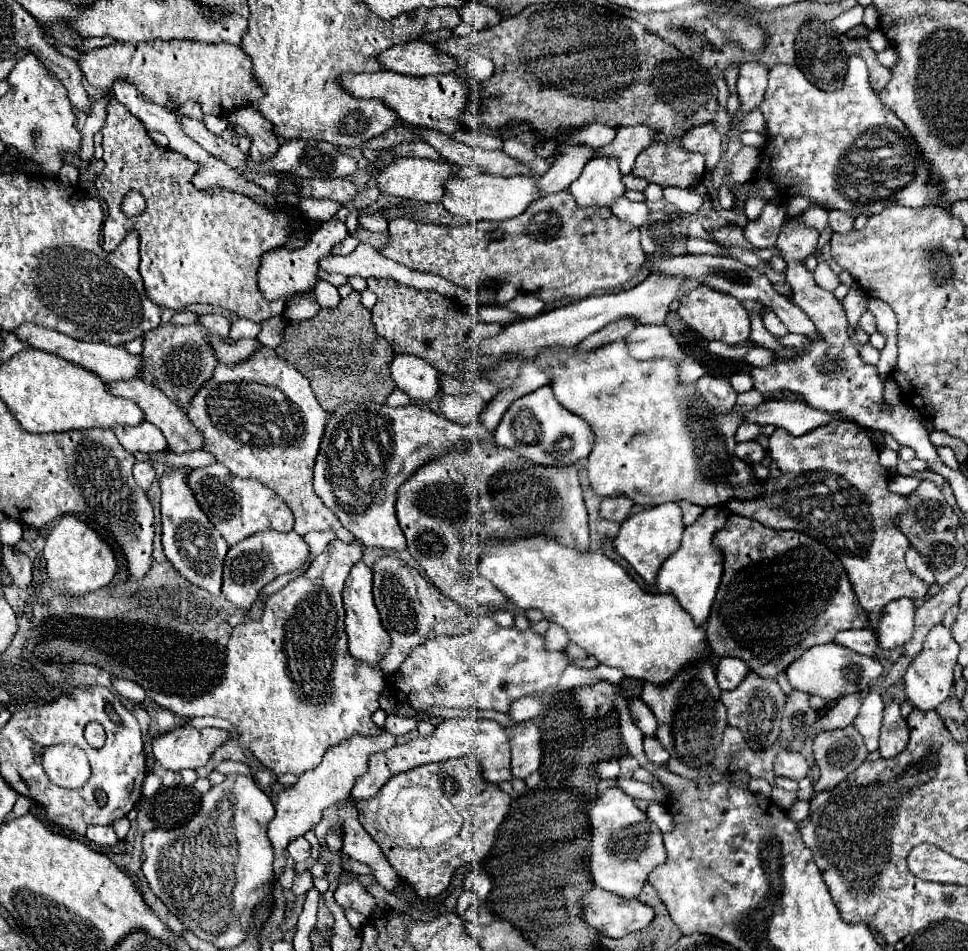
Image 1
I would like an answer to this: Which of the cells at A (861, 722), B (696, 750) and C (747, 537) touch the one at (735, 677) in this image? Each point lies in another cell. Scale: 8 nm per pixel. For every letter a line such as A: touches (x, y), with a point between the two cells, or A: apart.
A: apart
B: touches (715, 677)
C: touches (737, 658)

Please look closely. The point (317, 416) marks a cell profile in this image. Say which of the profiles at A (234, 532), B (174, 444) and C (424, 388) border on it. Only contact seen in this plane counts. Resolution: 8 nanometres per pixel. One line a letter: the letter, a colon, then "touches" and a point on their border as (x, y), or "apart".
A: touches (261, 484)
B: touches (197, 428)
C: apart

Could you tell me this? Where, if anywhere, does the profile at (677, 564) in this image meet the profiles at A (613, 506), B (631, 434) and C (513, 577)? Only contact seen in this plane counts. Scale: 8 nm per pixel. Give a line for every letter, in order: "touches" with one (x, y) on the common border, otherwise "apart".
A: apart
B: touches (714, 506)
C: touches (682, 607)

